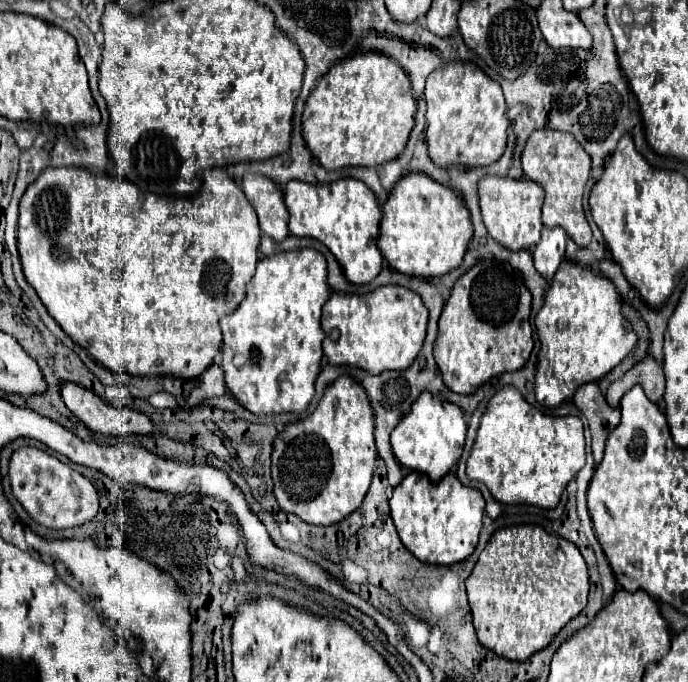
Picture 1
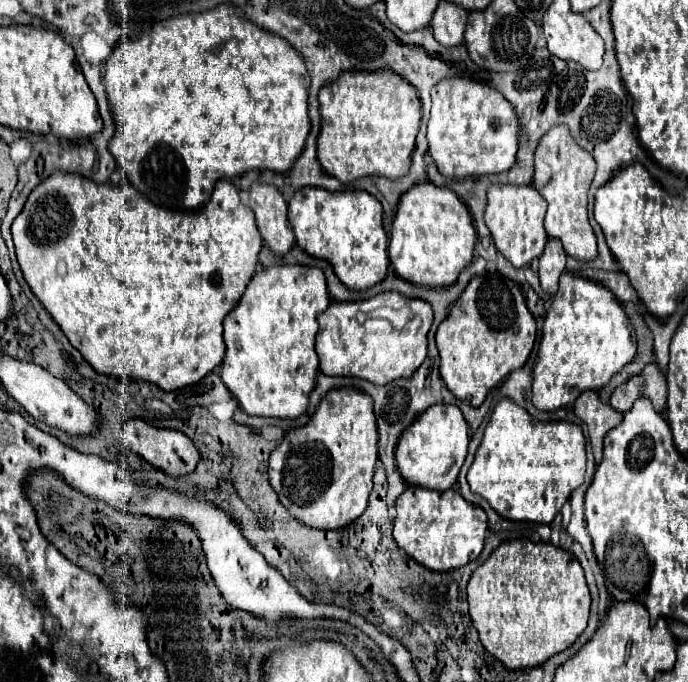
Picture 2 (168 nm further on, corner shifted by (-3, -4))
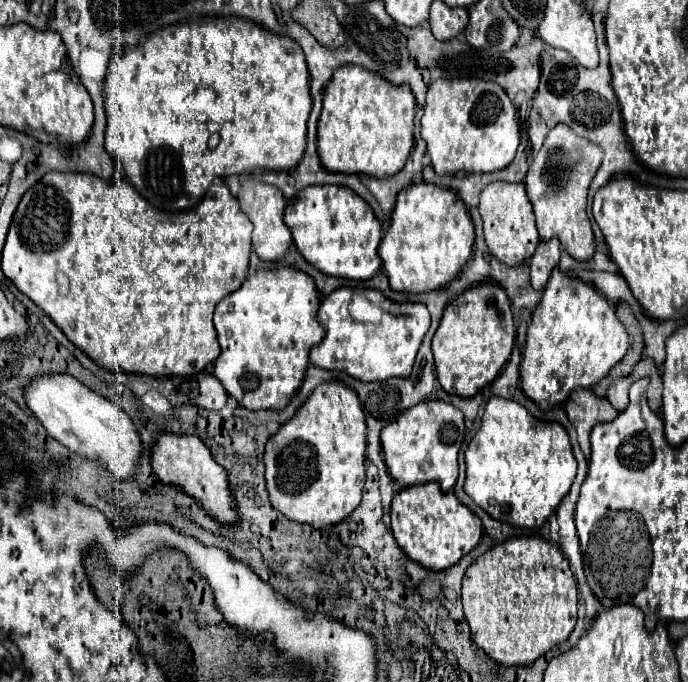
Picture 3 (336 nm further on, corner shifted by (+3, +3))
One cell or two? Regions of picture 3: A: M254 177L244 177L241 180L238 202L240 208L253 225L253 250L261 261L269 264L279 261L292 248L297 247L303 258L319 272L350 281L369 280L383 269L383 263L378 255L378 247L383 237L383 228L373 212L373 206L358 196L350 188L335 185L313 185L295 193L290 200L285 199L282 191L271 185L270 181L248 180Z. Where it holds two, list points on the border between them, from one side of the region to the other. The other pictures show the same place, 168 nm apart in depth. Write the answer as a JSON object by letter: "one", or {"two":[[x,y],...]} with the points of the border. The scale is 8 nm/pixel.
{"A":{"two":[[287,200],[283,212],[283,221],[291,233],[293,245]]}}

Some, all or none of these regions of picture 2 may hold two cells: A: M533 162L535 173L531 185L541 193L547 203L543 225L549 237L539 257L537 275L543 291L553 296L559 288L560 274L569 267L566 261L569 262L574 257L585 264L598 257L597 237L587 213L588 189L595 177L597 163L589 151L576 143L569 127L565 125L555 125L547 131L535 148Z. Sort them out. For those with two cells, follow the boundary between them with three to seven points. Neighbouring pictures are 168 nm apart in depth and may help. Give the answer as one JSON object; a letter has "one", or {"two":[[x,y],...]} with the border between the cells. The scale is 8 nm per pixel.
{"A":{"two":[[549,238],[556,238],[561,243],[568,259]]}}

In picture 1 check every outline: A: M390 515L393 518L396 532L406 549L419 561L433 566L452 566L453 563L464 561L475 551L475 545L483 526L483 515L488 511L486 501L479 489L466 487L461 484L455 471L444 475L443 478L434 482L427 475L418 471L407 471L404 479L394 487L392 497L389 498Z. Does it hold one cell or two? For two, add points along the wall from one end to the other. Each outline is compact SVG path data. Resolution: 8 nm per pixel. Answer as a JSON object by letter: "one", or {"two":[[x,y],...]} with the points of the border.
{"A":"one"}

